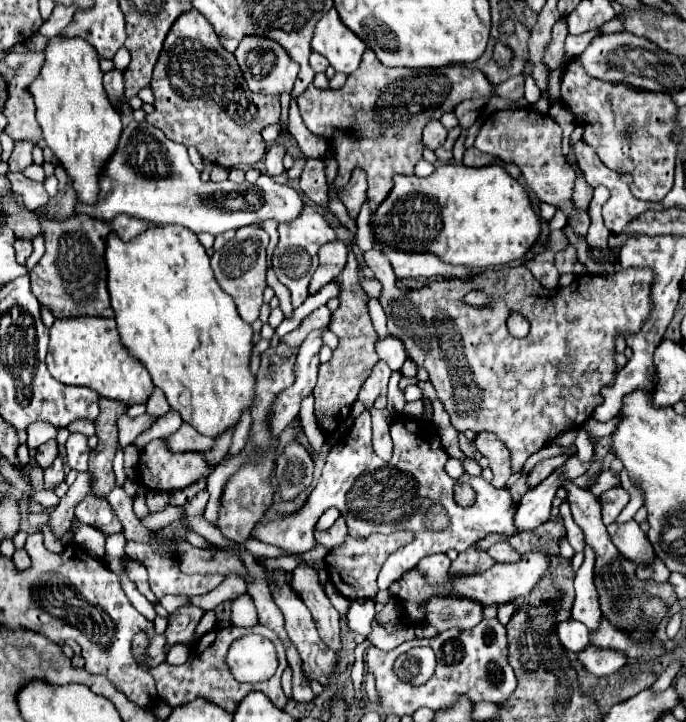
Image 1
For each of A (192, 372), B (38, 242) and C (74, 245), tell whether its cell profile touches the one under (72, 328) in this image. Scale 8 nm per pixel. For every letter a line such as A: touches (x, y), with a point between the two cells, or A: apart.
A: touches (132, 354)
B: apart
C: touches (85, 315)

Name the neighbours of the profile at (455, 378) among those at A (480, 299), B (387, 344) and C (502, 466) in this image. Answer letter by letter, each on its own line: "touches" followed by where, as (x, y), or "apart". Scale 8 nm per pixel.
A: touches (484, 306)
B: touches (401, 342)
C: touches (503, 444)

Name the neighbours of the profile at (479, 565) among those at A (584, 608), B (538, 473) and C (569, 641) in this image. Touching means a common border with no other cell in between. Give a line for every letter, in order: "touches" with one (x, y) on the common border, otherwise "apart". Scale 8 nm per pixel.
A: apart
B: apart
C: apart

